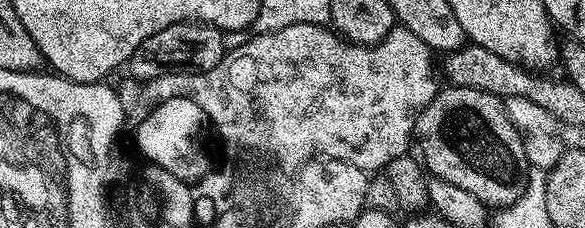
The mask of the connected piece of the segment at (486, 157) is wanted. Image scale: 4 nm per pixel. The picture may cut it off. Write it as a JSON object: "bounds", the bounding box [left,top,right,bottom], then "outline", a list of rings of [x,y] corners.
{"bounds":[416,87,528,208],"outline":[[[447,87],[439,89],[418,117],[416,146],[422,149],[425,169],[435,178],[472,192],[487,208],[516,204],[526,190],[528,163],[522,135],[506,115],[505,101],[476,88]]]}

